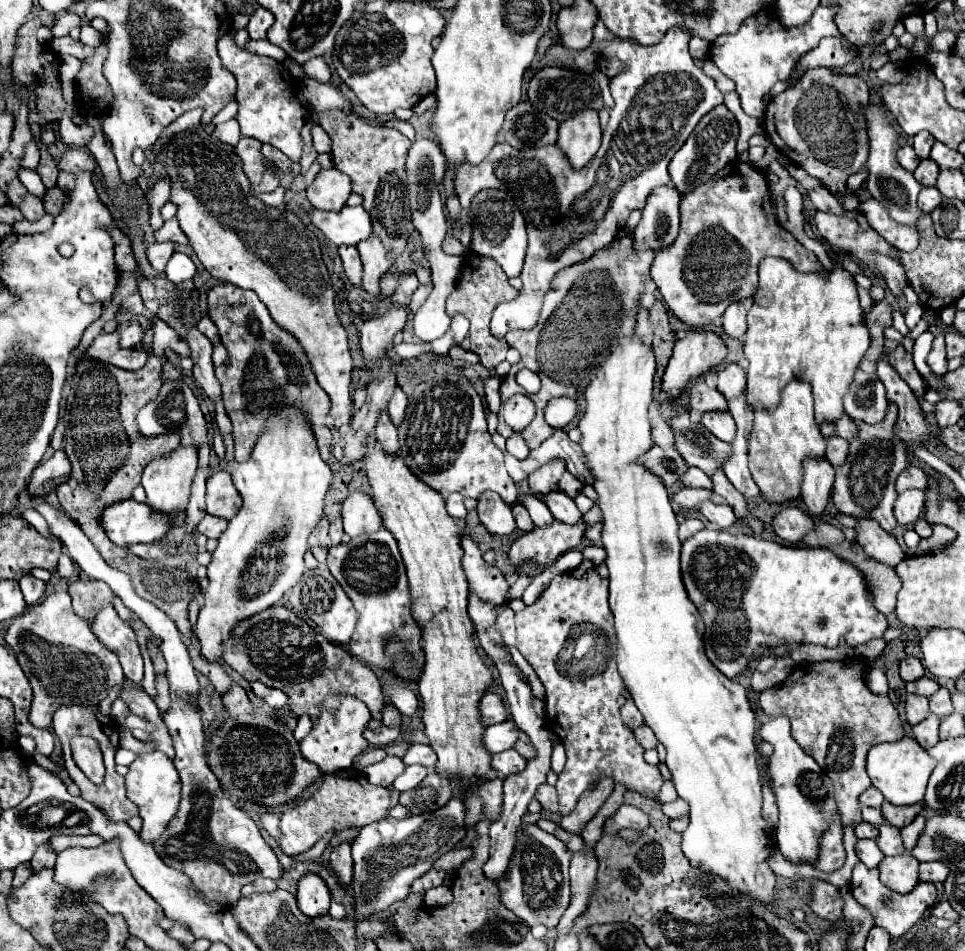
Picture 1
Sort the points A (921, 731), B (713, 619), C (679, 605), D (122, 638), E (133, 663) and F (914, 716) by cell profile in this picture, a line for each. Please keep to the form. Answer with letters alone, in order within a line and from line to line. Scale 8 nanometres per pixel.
A
B
C
D E
F

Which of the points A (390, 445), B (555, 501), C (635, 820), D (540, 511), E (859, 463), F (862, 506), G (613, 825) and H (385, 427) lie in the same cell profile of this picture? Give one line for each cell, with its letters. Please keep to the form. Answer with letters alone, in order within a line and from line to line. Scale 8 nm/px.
A H
B
C G
D
E F

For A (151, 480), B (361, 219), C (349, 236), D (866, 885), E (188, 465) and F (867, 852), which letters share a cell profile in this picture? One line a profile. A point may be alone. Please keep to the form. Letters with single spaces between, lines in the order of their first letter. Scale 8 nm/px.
A E
B C
D
F

